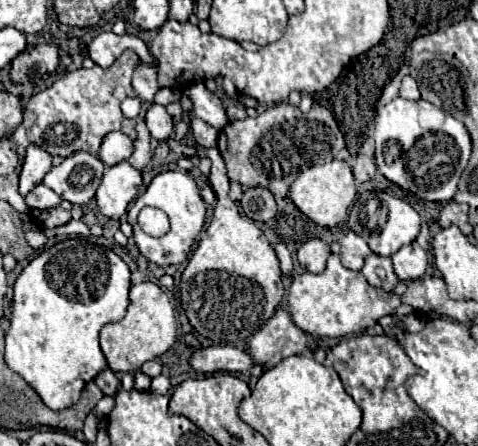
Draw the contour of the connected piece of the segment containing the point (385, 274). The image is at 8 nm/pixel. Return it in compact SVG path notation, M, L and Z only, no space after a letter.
M369 254L365 258L365 266L363 266L363 276L367 278L367 282L371 286L383 288L387 292L391 292L395 288L395 284L399 282L399 278L393 272L393 264L391 258L385 256L377 256L377 254Z

